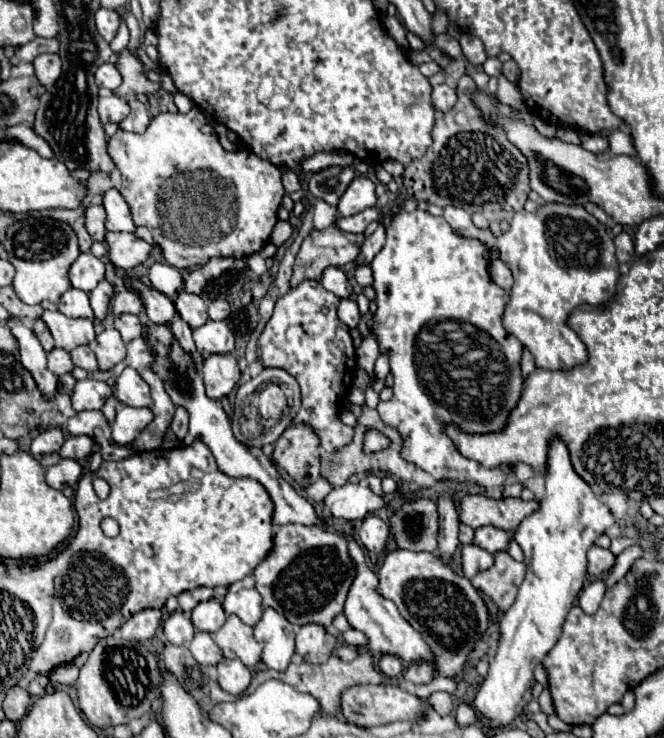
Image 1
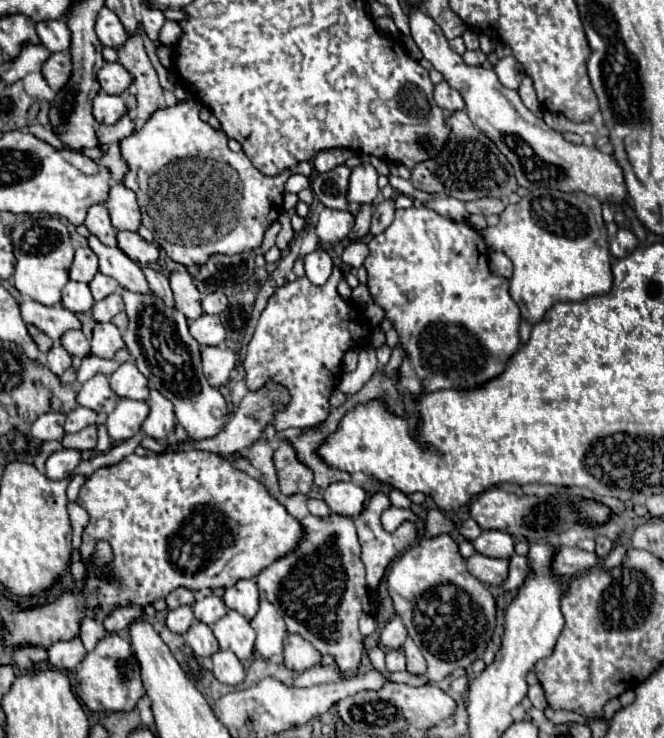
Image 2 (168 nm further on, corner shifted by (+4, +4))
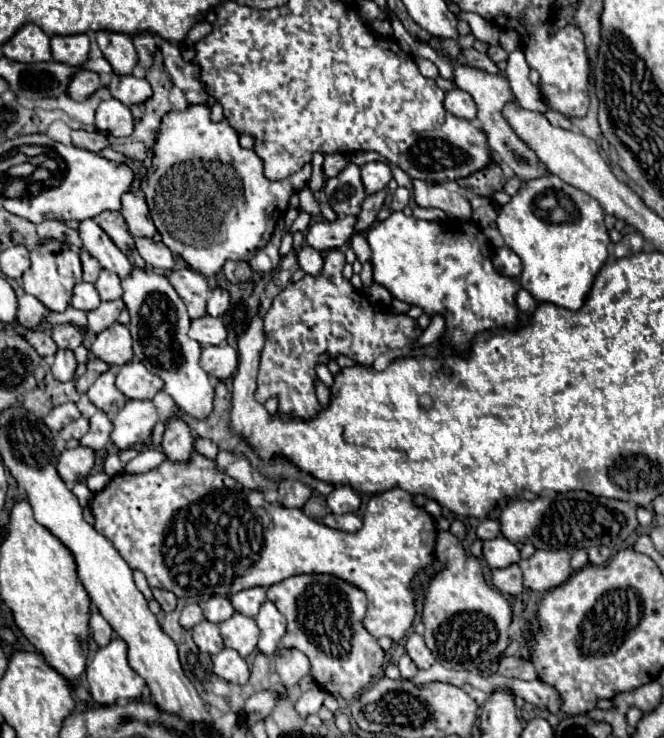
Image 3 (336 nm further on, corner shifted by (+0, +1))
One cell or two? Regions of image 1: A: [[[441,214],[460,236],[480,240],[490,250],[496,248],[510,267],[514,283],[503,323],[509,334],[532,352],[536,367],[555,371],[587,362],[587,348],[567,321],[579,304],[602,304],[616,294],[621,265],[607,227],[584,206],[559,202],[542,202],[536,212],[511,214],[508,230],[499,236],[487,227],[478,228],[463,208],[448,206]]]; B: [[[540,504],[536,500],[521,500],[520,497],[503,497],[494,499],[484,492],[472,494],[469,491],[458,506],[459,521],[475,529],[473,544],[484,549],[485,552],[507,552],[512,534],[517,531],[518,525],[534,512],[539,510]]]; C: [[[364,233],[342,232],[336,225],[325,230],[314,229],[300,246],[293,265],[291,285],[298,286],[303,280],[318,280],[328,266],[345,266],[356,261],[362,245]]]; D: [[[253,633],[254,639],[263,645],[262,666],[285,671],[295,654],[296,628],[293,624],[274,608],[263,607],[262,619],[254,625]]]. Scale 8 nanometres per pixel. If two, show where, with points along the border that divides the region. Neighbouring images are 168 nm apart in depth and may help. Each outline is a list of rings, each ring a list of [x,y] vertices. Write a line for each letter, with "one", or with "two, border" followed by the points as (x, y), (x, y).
A: one
B: two, border (475, 529), (483, 525), (491, 525), (507, 530), (511, 534)
C: one
D: one

